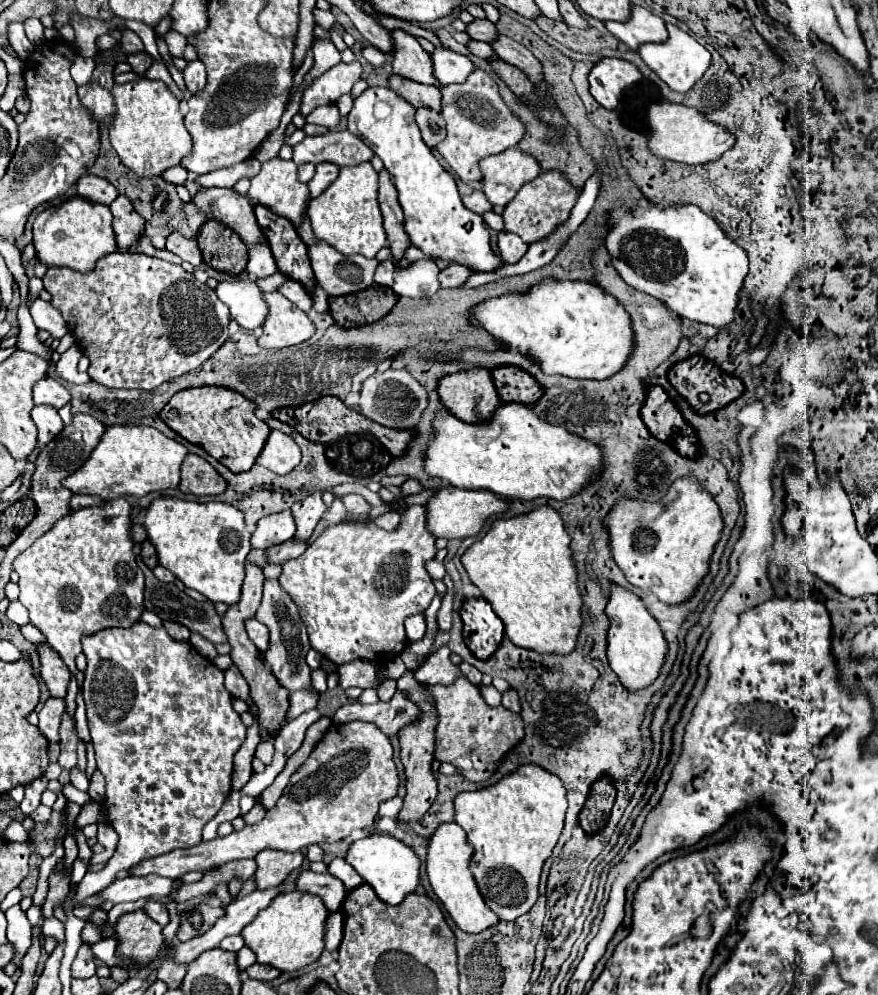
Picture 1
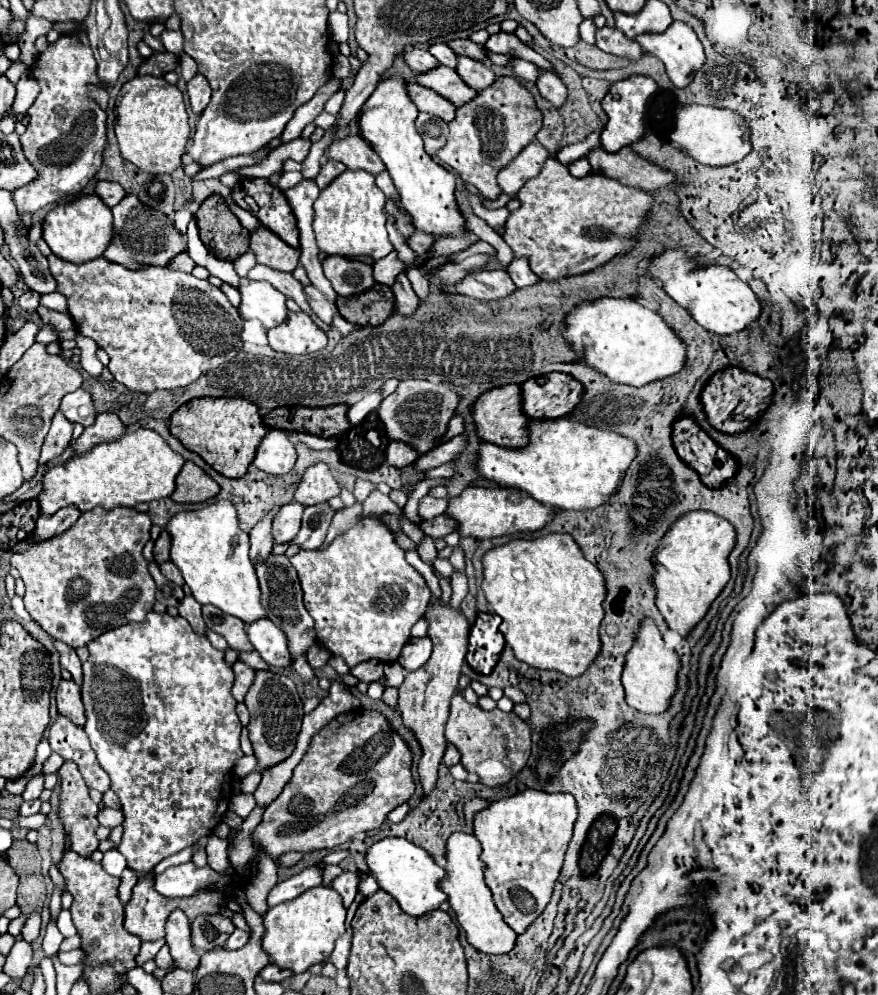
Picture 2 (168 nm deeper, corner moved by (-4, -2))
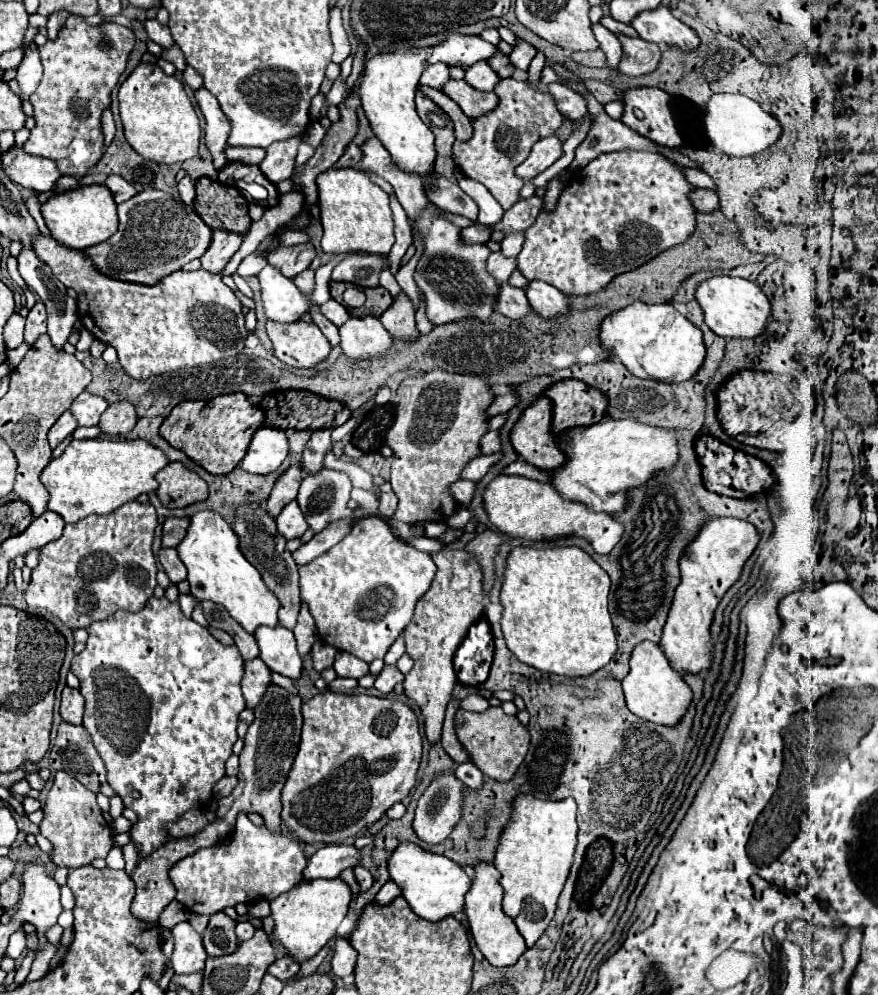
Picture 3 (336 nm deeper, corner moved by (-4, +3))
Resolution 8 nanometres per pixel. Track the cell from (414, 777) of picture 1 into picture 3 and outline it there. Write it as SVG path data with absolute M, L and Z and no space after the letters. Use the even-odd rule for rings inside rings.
M442 549L440 553L432 555L432 559L438 567L436 577L432 581L432 587L416 603L414 617L404 631L406 653L414 659L414 667L406 673L404 679L404 693L420 707L424 717L426 739L430 741L430 745L440 741L446 705L450 703L456 685L456 675L454 675L456 649L466 637L468 627L476 623L484 613L482 571L476 559L462 549L458 551Z

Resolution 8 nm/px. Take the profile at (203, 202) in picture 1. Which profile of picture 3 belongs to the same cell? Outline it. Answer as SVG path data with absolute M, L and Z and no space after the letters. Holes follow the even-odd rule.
M302 243L302 245L292 245L292 247L280 245L276 251L270 251L266 255L266 261L268 265L276 267L284 277L294 277L302 273L304 269L308 269L314 255L316 251L312 243Z

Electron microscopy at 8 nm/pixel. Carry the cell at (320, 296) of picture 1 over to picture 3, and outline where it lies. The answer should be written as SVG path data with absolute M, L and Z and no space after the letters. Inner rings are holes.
M351 317L344 325L340 325L340 347L352 359L380 357L388 351L390 343L392 337L379 318Z

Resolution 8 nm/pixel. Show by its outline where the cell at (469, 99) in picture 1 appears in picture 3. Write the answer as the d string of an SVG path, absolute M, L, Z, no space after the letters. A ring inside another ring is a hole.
M514 77L500 79L494 93L498 95L496 109L472 119L472 139L464 143L454 141L452 159L466 177L482 183L502 205L502 209L508 209L518 201L518 191L524 185L524 181L514 175L514 167L528 157L538 139L554 135L562 123L562 115L554 107L552 95L540 93L526 81L518 81Z

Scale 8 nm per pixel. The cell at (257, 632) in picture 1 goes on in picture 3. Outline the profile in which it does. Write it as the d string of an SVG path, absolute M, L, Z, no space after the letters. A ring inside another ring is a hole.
M282 625L258 627L254 639L260 647L260 659L276 673L290 679L298 679L302 671L302 659L296 651L294 633Z

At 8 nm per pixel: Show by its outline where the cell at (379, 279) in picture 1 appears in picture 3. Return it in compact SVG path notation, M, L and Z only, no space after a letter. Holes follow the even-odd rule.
M470 225L470 227L466 227L466 229L462 229L462 233L460 233L460 239L464 241L464 243L486 243L488 239L490 239L490 229L488 227L482 227L482 225Z

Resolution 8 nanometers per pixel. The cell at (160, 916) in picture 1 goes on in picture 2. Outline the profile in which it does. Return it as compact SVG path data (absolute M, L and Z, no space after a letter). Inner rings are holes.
M182 910L172 912L166 922L166 944L170 946L170 954L176 968L192 970L192 972L198 968L200 954L192 946L190 920Z

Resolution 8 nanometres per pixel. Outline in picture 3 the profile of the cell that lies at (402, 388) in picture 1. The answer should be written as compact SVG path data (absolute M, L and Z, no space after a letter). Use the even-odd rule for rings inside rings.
M430 371L424 377L408 377L394 395L396 415L386 435L394 451L390 483L398 495L398 507L390 523L444 521L456 509L448 485L460 479L462 467L478 455L478 441L486 433L484 409L494 395L478 377L448 371Z

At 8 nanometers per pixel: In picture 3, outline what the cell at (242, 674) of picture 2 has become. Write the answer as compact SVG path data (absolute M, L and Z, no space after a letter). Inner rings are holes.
M252 659L244 663L244 677L242 677L242 693L246 699L246 707L254 709L262 699L268 683L270 683L270 669L264 665L262 659Z

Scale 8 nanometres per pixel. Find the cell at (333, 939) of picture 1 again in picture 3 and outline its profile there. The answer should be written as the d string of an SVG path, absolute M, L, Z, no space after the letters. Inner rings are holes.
M336 937L334 943L334 957L332 957L332 973L338 977L346 977L354 971L354 963L356 963L356 951L354 947L344 939L344 937Z

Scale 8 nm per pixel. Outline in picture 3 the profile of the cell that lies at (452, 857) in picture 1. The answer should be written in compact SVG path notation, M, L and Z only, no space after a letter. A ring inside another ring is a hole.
M476 863L474 865L474 877L472 887L466 893L464 901L464 915L470 925L470 933L476 941L476 947L482 951L482 955L496 967L506 967L518 961L518 957L524 953L526 943L524 937L518 933L514 921L502 913L502 895L504 891L498 885L498 871L492 863Z

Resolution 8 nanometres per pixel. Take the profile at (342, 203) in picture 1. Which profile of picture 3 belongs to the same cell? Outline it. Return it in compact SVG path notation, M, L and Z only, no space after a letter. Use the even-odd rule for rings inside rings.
M328 169L316 177L320 223L324 227L322 249L326 253L366 251L388 253L394 245L394 223L388 195L358 169Z

